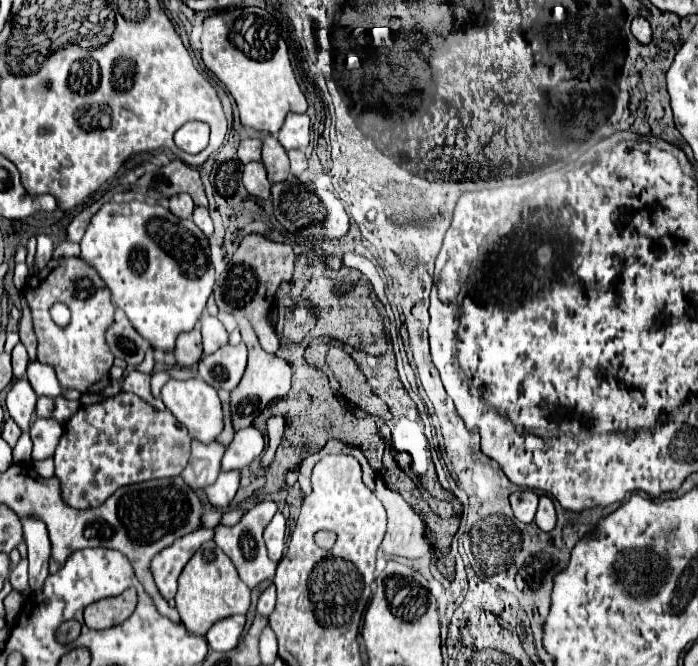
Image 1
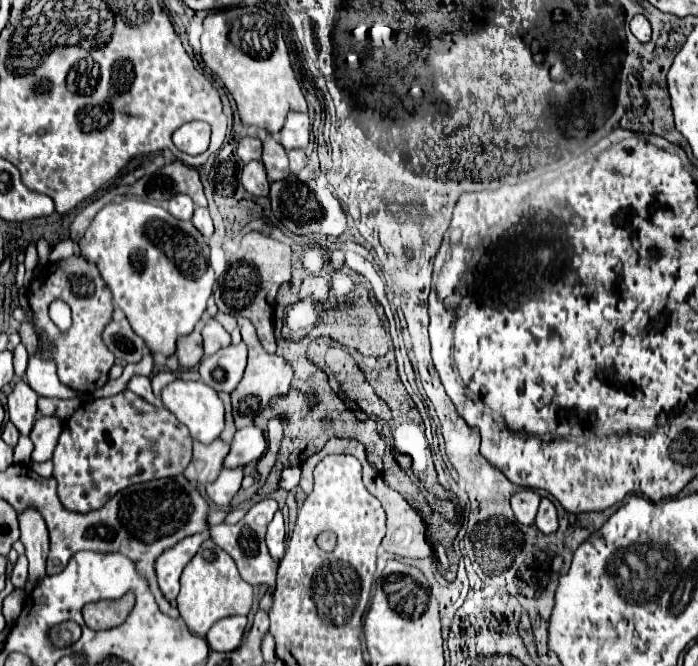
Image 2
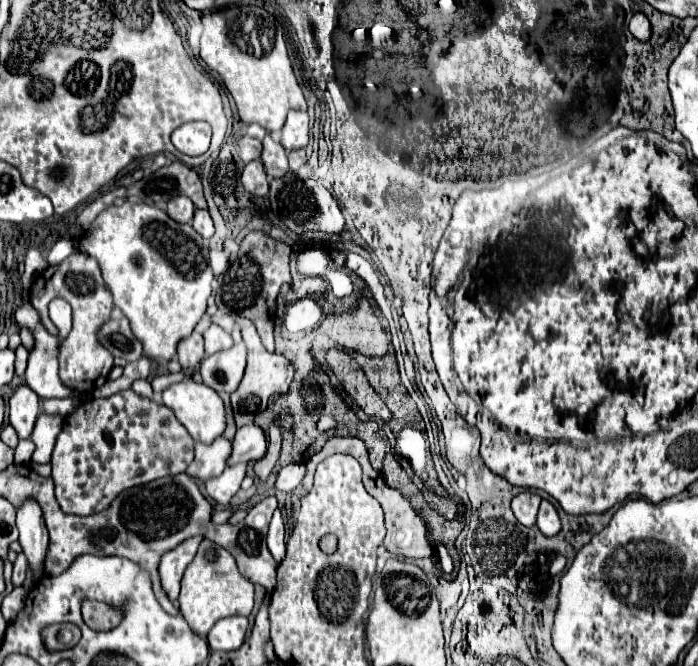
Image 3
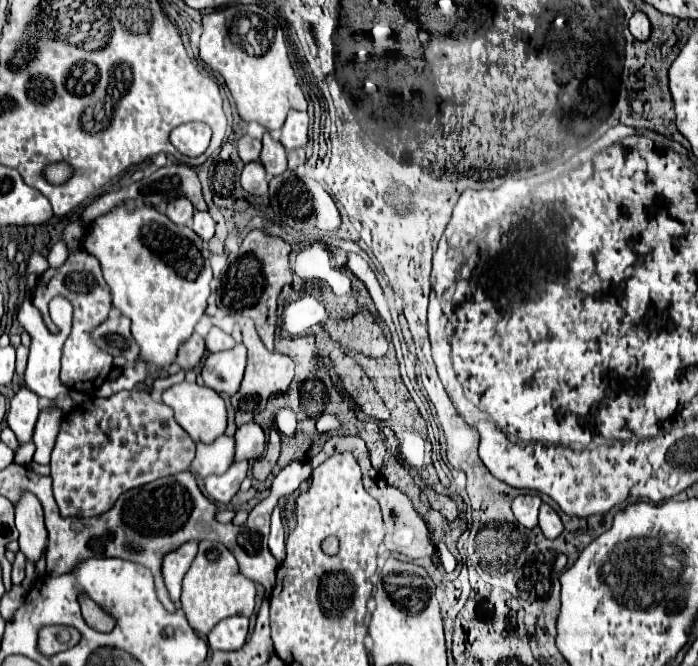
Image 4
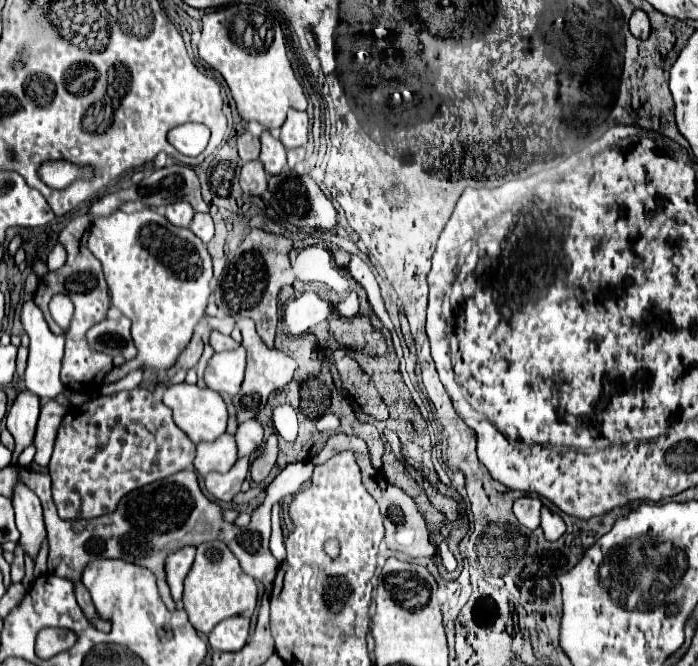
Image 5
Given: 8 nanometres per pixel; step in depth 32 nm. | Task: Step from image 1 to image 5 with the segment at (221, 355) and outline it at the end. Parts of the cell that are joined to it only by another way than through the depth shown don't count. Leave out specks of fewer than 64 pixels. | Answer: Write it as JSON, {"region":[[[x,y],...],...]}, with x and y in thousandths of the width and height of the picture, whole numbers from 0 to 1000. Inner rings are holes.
{"region":[[[347,520],[332,529],[307,532],[307,538],[298,544],[298,553],[292,559],[292,571],[295,571],[298,583],[338,595],[344,589],[344,580],[350,571],[352,538],[354,532]]]}

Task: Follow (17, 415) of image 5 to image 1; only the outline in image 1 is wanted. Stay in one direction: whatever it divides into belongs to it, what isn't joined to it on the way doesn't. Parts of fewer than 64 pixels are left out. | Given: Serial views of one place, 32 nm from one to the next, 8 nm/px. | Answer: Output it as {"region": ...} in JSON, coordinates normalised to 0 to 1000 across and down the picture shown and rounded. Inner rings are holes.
{"region":[[[29,568],[20,574],[17,586],[9,595],[9,613],[14,628],[29,640],[32,649],[43,646],[43,637],[49,634],[49,616],[52,616],[52,589],[40,577],[40,571]]]}

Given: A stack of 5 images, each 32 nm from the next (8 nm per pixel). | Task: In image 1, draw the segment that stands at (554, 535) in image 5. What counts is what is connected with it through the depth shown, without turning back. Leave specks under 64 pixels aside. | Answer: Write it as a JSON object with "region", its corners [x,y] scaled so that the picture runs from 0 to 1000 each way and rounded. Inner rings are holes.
{"region":[[[785,745],[774,748],[765,784],[777,799],[791,799],[797,793],[797,766],[794,766],[794,757]]]}

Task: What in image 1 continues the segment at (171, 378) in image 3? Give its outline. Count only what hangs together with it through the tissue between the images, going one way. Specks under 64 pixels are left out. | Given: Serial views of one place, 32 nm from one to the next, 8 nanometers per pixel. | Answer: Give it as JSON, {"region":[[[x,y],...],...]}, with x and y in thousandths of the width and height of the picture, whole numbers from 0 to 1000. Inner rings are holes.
{"region":[[[223,559],[218,562],[218,592],[221,595],[229,595],[229,583],[244,571],[246,565],[241,559]]]}

